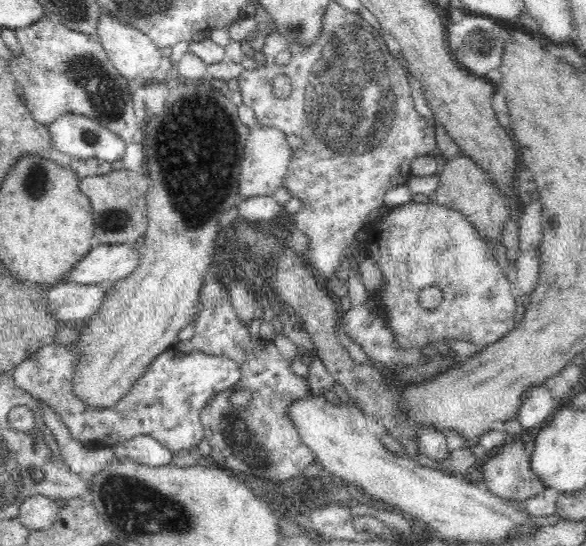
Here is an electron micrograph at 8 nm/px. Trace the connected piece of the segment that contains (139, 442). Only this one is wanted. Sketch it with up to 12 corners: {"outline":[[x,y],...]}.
{"outline":[[136,435],[113,449],[146,467],[171,463],[173,453],[151,435]]}

